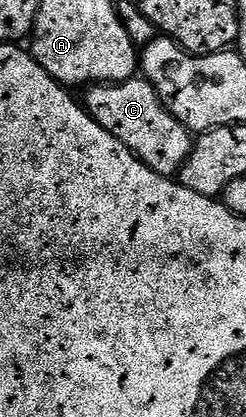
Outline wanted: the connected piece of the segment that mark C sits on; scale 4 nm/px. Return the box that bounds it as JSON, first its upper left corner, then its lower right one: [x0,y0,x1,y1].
[86,75,193,178]

